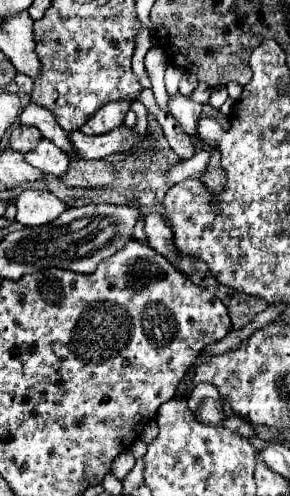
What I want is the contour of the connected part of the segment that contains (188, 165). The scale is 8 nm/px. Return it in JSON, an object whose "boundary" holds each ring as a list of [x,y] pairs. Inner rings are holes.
{"boundary":[[[199,148],[193,158],[189,158],[189,160],[185,160],[185,162],[179,162],[177,166],[173,166],[173,168],[167,172],[167,180],[169,180],[171,184],[183,182],[183,180],[187,180],[187,178],[201,180],[203,172],[207,170],[209,156],[211,156],[209,152],[205,152],[203,148]]]}

